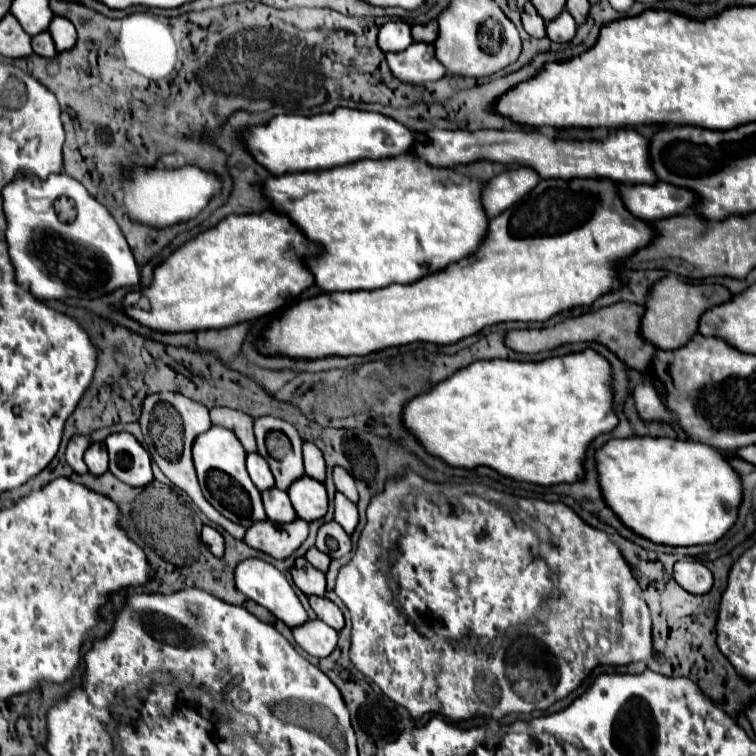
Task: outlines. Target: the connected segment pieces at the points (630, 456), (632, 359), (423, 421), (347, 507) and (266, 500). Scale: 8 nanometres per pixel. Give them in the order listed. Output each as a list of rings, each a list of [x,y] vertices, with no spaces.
[[[625,438],[625,440],[609,440],[603,448],[599,448],[595,452],[595,464],[597,464],[597,474],[599,474],[599,488],[603,492],[603,500],[605,504],[615,512],[615,516],[623,522],[623,526],[627,526],[629,530],[633,530],[637,536],[653,542],[653,544],[665,544],[665,546],[695,546],[695,544],[713,544],[717,542],[737,520],[737,508],[741,502],[741,478],[739,474],[729,466],[729,462],[721,456],[721,452],[717,448],[705,446],[701,442],[683,442],[679,438]]]
[[[619,302],[607,308],[599,308],[575,318],[565,318],[559,326],[553,328],[533,328],[533,330],[513,330],[507,332],[505,336],[505,346],[515,350],[515,352],[525,352],[525,354],[533,354],[533,352],[541,352],[541,350],[551,350],[557,348],[561,344],[567,342],[599,342],[603,346],[607,346],[619,360],[623,360],[627,364],[627,368],[645,372],[651,364],[651,356],[655,352],[655,346],[651,346],[649,342],[645,342],[639,336],[639,320],[643,316],[645,308],[641,304],[631,304],[631,302]]]
[[[587,348],[583,352],[575,352],[575,354],[567,354],[567,356],[557,356],[557,358],[547,358],[541,362],[517,362],[517,360],[479,360],[469,364],[463,370],[457,370],[453,376],[445,378],[443,382],[437,384],[437,388],[431,388],[427,394],[415,396],[415,400],[409,400],[409,404],[403,406],[403,414],[401,414],[401,422],[405,424],[407,432],[415,436],[415,440],[425,448],[427,454],[441,458],[445,464],[449,464],[451,468],[467,468],[473,470],[477,466],[489,466],[495,472],[499,472],[501,476],[513,478],[517,482],[529,482],[529,484],[539,484],[539,486],[553,486],[553,484],[561,484],[561,482],[577,482],[583,478],[583,458],[585,458],[585,450],[589,446],[589,442],[593,438],[597,438],[599,434],[611,432],[617,426],[617,416],[613,410],[613,402],[611,402],[611,366],[609,362],[605,362],[605,358],[601,358],[595,350]]]
[[[337,492],[337,496],[335,496],[335,522],[341,524],[341,528],[347,534],[353,534],[353,530],[359,522],[357,506],[353,502],[349,502],[341,492]]]
[[[271,488],[271,490],[265,490],[261,496],[263,496],[263,506],[267,512],[267,518],[271,522],[289,524],[297,518],[287,492],[281,492],[279,488]]]

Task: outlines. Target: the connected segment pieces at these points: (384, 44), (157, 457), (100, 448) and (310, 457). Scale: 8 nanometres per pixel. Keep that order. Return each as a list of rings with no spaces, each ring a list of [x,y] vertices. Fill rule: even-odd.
[[[387,22],[379,30],[379,46],[383,52],[401,52],[409,44],[413,44],[411,38],[411,26],[405,22]]]
[[[163,392],[163,394],[155,394],[155,396],[147,396],[145,402],[143,402],[143,414],[139,418],[139,424],[141,424],[141,430],[143,430],[143,438],[145,438],[145,446],[151,454],[151,460],[161,468],[161,472],[179,488],[183,490],[191,500],[193,504],[215,524],[219,524],[223,530],[227,530],[233,538],[237,540],[243,540],[245,536],[245,528],[241,528],[239,524],[233,524],[229,520],[225,520],[203,496],[201,488],[199,488],[199,482],[197,482],[197,474],[195,474],[195,468],[193,468],[193,458],[191,458],[191,446],[197,438],[197,434],[203,434],[207,432],[213,424],[209,420],[209,410],[191,400],[191,398],[185,398],[181,394],[175,394],[175,392]]]
[[[91,444],[85,452],[85,464],[93,476],[107,472],[107,448],[103,444]]]
[[[311,442],[303,444],[303,462],[305,462],[305,474],[309,478],[325,482],[325,460],[315,444]]]

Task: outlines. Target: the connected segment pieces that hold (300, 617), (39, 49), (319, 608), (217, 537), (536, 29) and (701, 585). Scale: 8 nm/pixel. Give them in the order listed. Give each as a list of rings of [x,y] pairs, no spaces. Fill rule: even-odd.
[[[259,558],[243,560],[243,562],[237,566],[237,570],[235,570],[235,582],[237,582],[237,588],[239,588],[247,598],[251,598],[253,602],[265,606],[275,618],[283,620],[289,628],[295,628],[295,626],[299,626],[301,622],[309,620],[305,608],[301,606],[301,602],[299,602],[295,590],[291,588],[291,584],[287,582],[287,578],[285,578],[275,566],[271,566],[269,562],[263,562],[263,560],[259,560]]]
[[[41,32],[41,34],[33,36],[33,52],[37,56],[49,56],[49,58],[53,58],[57,54],[55,44],[53,44],[49,32]]]
[[[309,596],[309,604],[311,604],[311,608],[313,608],[313,612],[317,614],[319,620],[323,620],[325,624],[329,624],[337,632],[341,632],[341,628],[345,626],[343,612],[331,600],[319,598],[319,596]]]
[[[203,526],[203,532],[201,532],[201,540],[203,544],[207,546],[207,550],[221,558],[223,556],[223,548],[225,548],[225,542],[223,542],[223,536],[215,530],[215,528],[209,528],[209,526]]]
[[[531,2],[525,4],[523,12],[521,12],[521,22],[523,22],[523,28],[529,36],[533,38],[543,38],[545,36],[545,20],[541,18],[541,14],[533,8]]]
[[[681,560],[681,562],[675,564],[675,574],[673,576],[675,576],[677,584],[681,588],[685,588],[687,592],[705,594],[713,586],[713,576],[701,562]]]

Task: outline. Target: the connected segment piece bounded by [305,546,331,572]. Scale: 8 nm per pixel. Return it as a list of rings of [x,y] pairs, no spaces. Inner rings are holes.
[[[315,546],[313,548],[309,548],[309,552],[307,552],[307,556],[305,556],[317,570],[321,570],[321,572],[327,572],[327,568],[329,568],[329,562],[331,562],[331,558],[329,556],[325,556],[323,552],[319,552]]]

